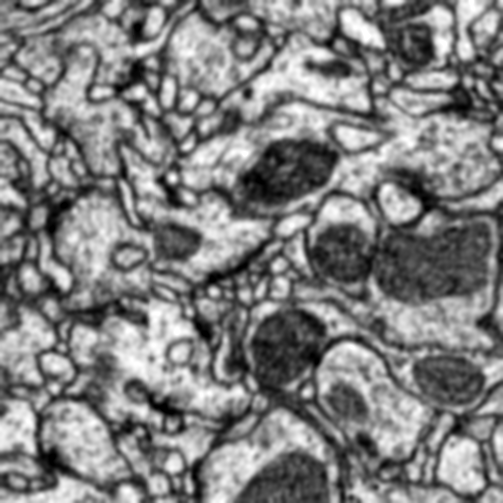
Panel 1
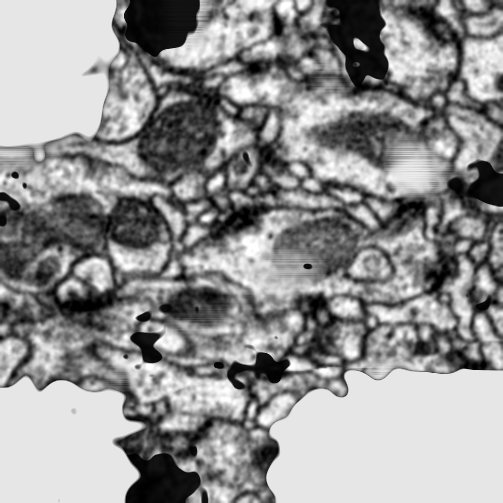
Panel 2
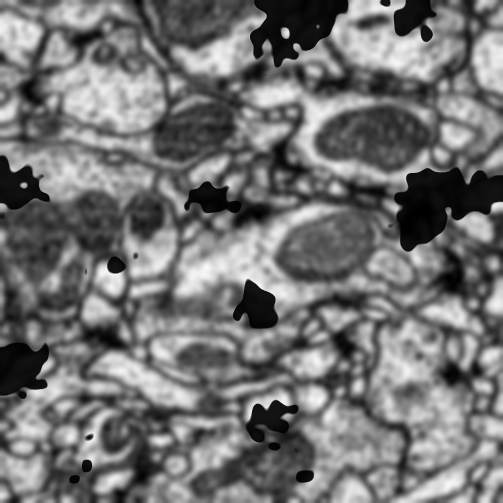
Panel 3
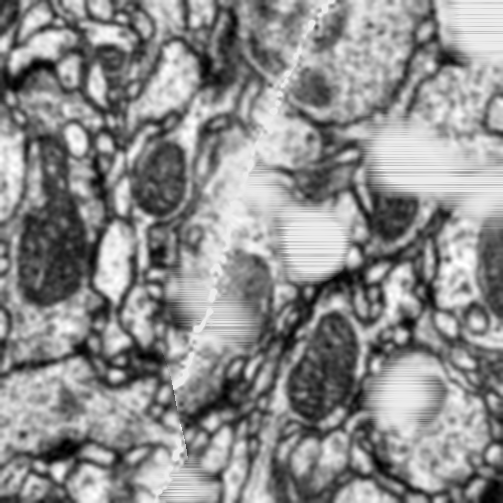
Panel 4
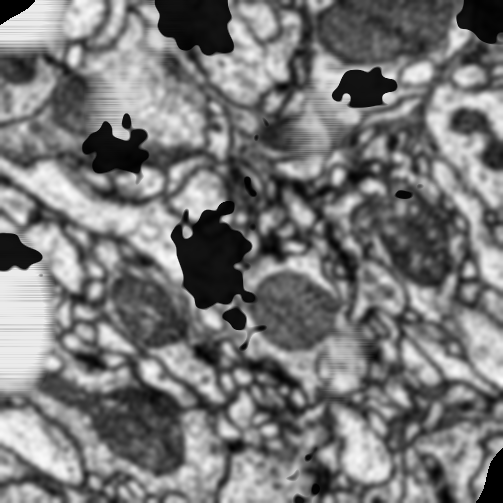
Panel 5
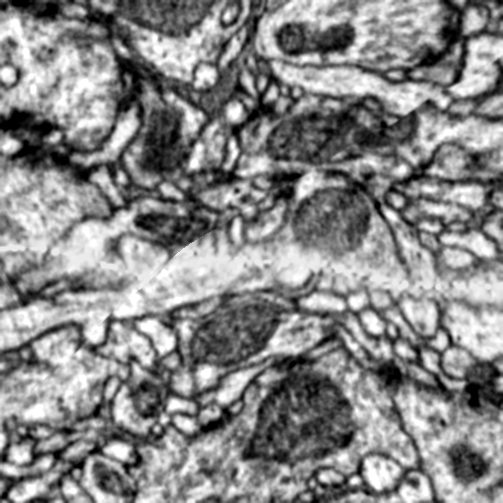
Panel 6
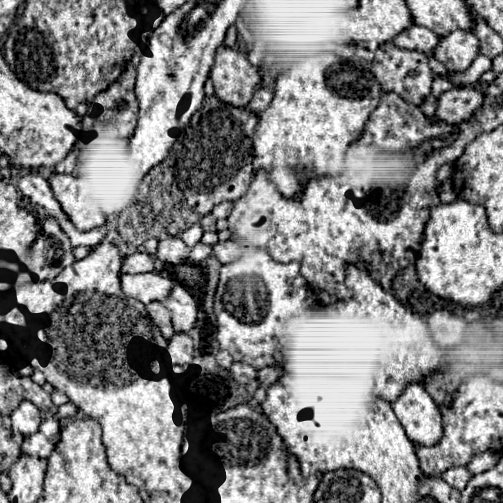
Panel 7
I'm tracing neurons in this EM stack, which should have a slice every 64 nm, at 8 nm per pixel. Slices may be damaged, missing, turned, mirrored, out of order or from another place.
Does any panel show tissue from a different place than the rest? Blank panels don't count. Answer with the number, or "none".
7

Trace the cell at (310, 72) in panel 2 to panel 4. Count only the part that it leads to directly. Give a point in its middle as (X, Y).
(402, 334)

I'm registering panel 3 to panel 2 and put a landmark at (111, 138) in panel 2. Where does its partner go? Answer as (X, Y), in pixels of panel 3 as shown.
(126, 134)

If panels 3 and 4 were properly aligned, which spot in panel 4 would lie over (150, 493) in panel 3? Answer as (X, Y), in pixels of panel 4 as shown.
(47, 101)

